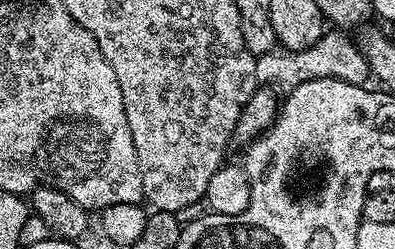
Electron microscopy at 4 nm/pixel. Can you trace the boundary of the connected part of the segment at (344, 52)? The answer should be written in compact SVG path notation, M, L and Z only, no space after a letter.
M339 28L328 29L317 40L317 44L309 44L309 48L288 50L276 48L258 55L255 59L255 80L260 87L274 88L276 91L290 92L309 80L345 80L345 84L367 86L373 75L367 57L362 49L351 38L346 38L344 31Z

